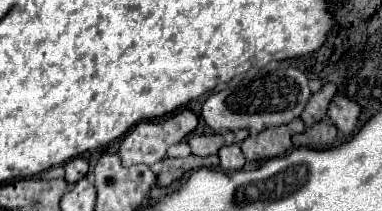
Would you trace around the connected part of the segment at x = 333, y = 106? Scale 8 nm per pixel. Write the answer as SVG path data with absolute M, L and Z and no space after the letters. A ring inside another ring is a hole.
M335 93L335 97L329 103L327 117L331 119L331 123L339 129L343 137L351 137L357 127L359 113L361 113L361 107L355 101L349 101L347 97Z

